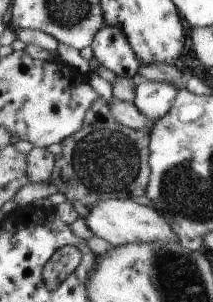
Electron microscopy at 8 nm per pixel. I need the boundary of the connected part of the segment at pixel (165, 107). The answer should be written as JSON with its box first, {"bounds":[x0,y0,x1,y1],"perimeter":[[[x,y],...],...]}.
{"bounds":[134,81,179,121],"perimeter":[[[147,81],[136,87],[134,104],[147,119],[157,121],[171,111],[179,92],[178,85]]]}

